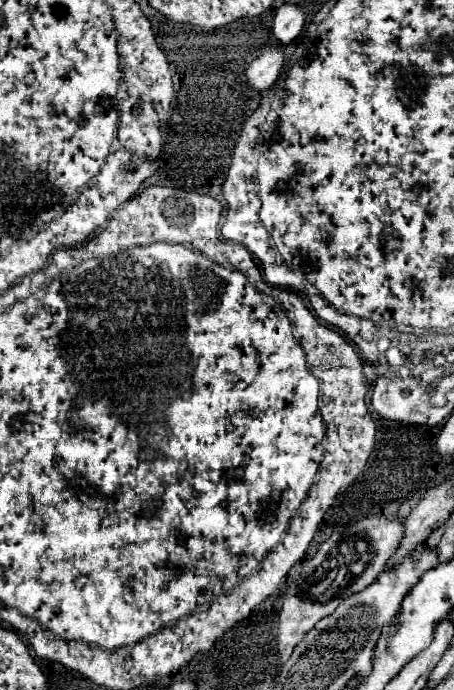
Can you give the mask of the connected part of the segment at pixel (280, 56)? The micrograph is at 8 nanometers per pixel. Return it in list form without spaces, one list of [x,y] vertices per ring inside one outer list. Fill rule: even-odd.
[[[276,45],[268,49],[264,55],[260,55],[250,63],[246,71],[248,85],[254,87],[256,91],[268,91],[278,81],[282,65],[284,65],[284,47]]]

